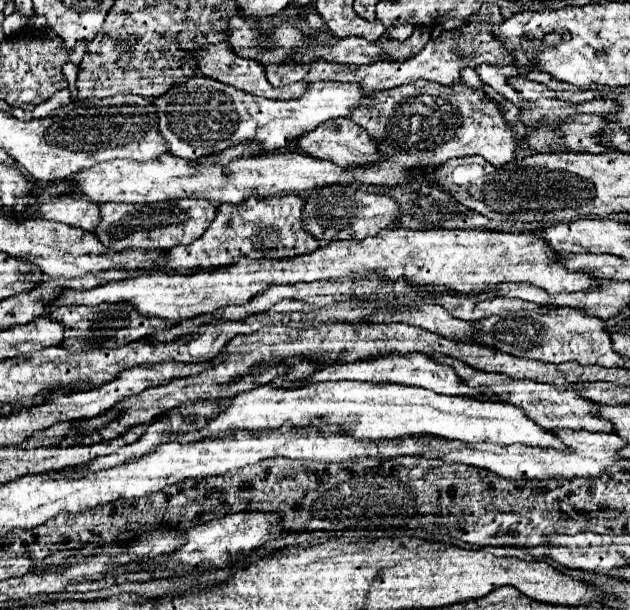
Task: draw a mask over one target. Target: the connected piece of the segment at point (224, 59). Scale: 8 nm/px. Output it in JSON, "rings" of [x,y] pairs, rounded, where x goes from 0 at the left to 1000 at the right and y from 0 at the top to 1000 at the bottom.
{"rings":[[[343,70],[343,74],[324,74],[317,77],[317,93],[314,93],[314,110],[327,126],[346,130],[352,136],[371,139],[375,146],[394,149],[400,156],[410,159],[425,159],[425,162],[463,162],[463,159],[476,159],[483,156],[483,146],[489,146],[492,136],[476,133],[476,136],[463,136],[463,139],[451,139],[451,143],[435,143],[429,139],[429,133],[419,126],[419,107],[413,107],[403,97],[390,97],[375,90],[365,77],[356,77],[356,70]]]}

